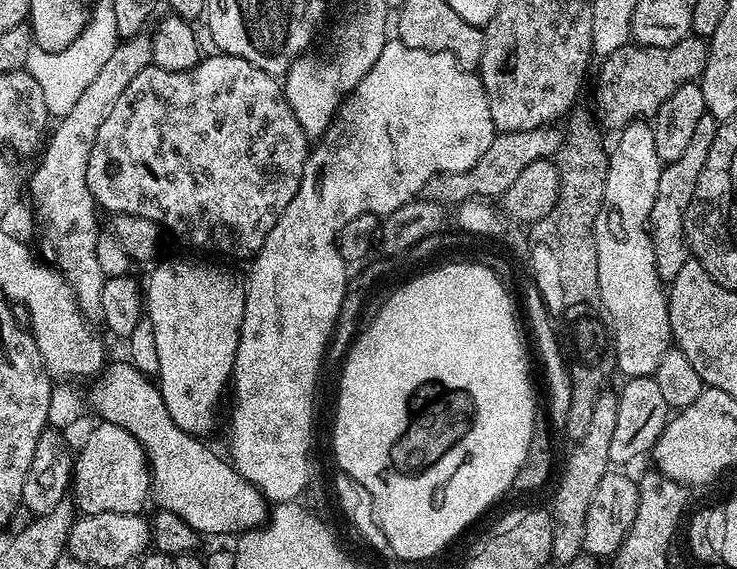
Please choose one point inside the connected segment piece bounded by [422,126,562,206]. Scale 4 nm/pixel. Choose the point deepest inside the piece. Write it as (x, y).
(509, 153)

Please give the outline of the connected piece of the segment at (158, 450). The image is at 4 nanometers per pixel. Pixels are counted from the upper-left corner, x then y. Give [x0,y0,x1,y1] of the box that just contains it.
[88,363,270,538]

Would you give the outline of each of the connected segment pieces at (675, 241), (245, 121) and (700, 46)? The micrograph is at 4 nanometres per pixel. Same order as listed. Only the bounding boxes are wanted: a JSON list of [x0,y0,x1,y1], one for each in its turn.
[[650,114,718,282],[86,55,310,258],[594,34,708,129]]

